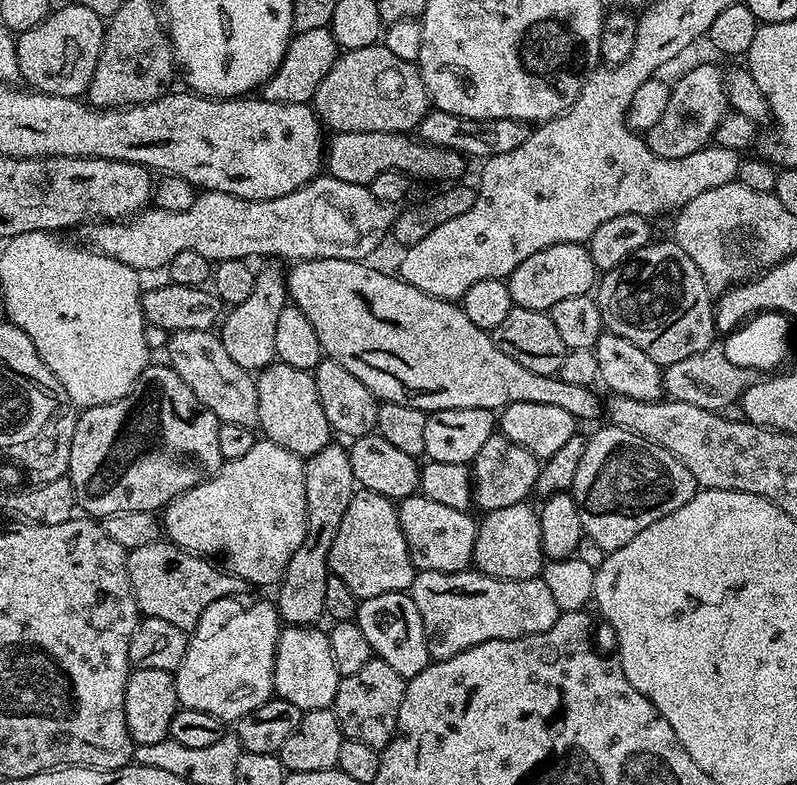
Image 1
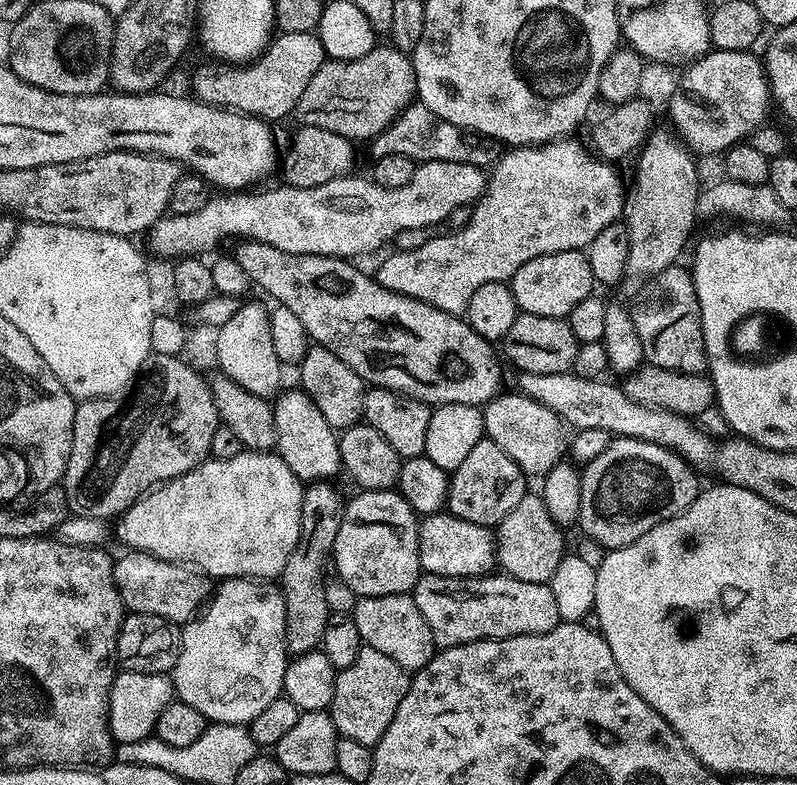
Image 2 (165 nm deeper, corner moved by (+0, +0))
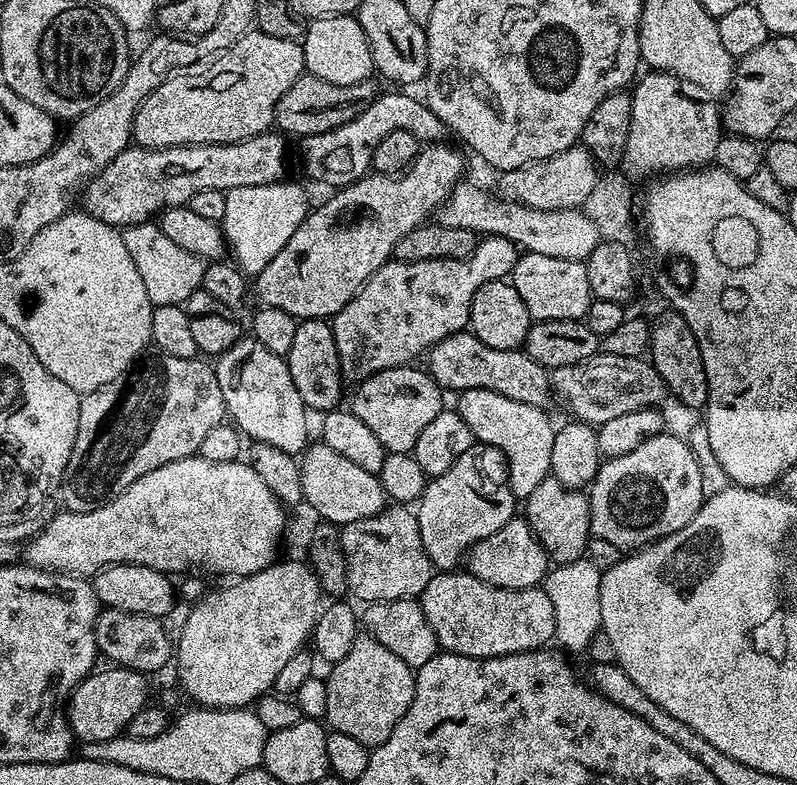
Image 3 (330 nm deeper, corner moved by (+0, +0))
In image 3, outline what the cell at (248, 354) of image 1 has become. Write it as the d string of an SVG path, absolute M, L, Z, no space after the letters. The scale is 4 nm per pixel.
M241 338L215 357L214 367L218 386L222 386L225 413L247 439L249 436L256 444L268 444L283 452L303 453L310 440L306 409L298 390L294 390L285 357L270 354L254 338Z

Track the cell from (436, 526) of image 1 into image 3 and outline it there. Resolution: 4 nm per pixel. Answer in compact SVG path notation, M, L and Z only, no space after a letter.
M513 518L490 538L482 538L466 553L466 568L482 582L499 588L534 588L550 571L550 561L544 547L523 518Z

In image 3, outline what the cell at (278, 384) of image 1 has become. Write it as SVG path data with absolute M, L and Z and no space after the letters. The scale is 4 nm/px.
M322 442L309 443L298 463L304 491L303 503L309 504L320 515L317 517L321 521L343 526L384 511L386 497L379 475L370 470L362 470L362 466L354 466L350 458L342 458L342 454L330 450L330 446Z

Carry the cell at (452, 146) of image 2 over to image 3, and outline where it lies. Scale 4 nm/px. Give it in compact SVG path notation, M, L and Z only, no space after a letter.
M388 90L385 94L377 95L371 104L359 112L350 122L346 122L342 126L338 126L334 130L326 130L322 134L314 134L313 136L305 136L299 141L300 144L300 160L304 163L304 172L312 180L321 180L324 184L329 184L329 189L339 190L347 184L352 184L356 180L369 175L372 159L374 158L374 150L378 150L378 142L382 142L382 138L386 138L386 134L394 134L394 130L410 130L410 134L414 134L414 138L418 138L422 142L440 142L445 139L446 129L444 123L438 118L438 114L434 114L434 110L428 107L423 99L415 100L412 96L407 96L404 90Z

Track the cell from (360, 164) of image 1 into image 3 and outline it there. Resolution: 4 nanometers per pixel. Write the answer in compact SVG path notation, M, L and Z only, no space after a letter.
M269 130L260 132L245 140L233 144L185 144L174 148L141 148L129 146L124 149L114 162L110 162L96 176L92 177L82 189L84 196L83 211L98 218L102 222L111 224L117 230L123 230L132 224L142 224L151 221L165 209L187 205L198 190L218 190L242 186L262 186L263 184L283 181L284 174L284 140L279 131Z

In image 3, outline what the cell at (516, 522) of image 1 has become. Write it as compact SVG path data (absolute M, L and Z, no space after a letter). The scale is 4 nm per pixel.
M550 474L542 482L538 482L534 494L530 494L523 501L522 516L544 547L549 561L569 564L587 553L588 542L592 536L592 523L588 497L583 491L562 486L562 482L558 482Z

